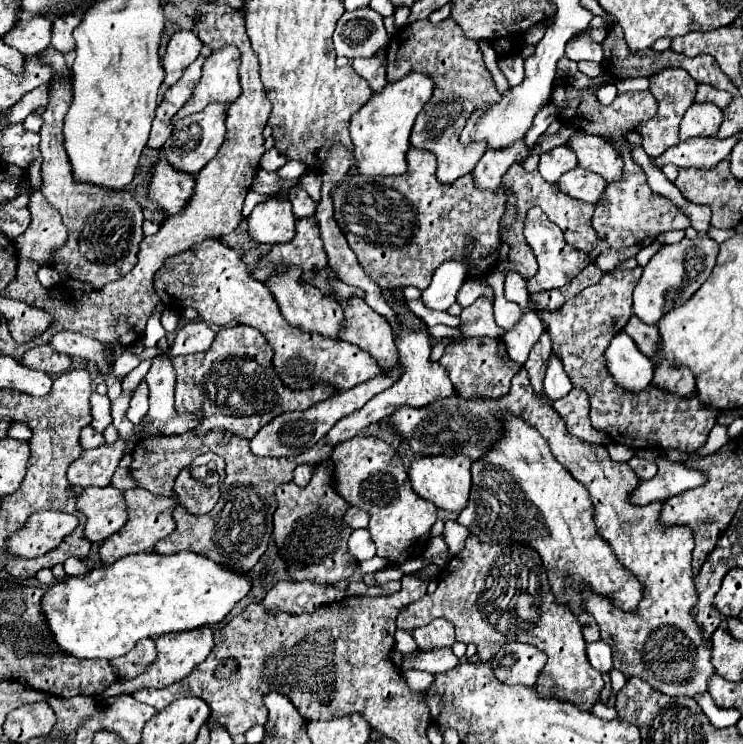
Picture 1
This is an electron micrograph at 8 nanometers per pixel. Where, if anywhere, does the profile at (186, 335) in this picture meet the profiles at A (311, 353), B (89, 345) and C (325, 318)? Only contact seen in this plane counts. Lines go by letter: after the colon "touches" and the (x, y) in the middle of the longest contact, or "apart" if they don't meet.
A: touches (204, 321)
B: apart
C: apart

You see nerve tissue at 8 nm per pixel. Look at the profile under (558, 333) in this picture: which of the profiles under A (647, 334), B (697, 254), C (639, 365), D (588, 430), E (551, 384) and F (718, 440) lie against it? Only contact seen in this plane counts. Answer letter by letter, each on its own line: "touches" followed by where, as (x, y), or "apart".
A: touches (626, 321)
B: touches (633, 290)
C: touches (611, 374)
D: touches (589, 415)
E: touches (564, 369)
F: touches (706, 439)

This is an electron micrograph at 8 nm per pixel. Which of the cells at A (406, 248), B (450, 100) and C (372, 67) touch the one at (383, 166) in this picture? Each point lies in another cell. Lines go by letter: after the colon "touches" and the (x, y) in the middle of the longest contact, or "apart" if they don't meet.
A: touches (386, 175)
B: touches (427, 102)
C: touches (381, 88)

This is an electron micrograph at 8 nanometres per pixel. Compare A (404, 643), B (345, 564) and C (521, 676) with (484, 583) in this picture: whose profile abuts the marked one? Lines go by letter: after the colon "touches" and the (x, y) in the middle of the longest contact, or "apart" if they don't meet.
A: touches (404, 629)
B: apart
C: touches (527, 643)

